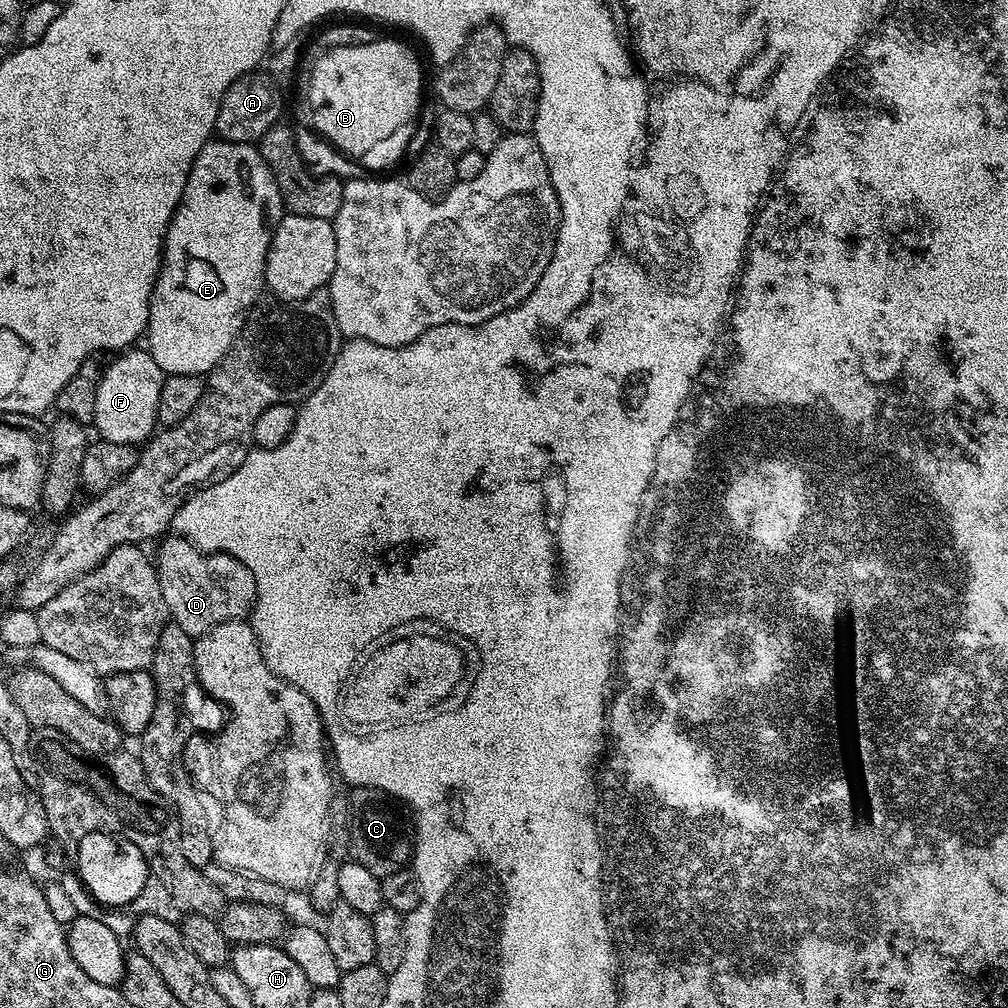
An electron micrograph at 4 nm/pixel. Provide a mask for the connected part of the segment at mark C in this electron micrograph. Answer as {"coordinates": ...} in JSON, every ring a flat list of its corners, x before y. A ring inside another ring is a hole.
{"coordinates":[[357,787,351,789,347,804,350,859,381,878,409,867,414,851,414,821,408,805,377,788]]}

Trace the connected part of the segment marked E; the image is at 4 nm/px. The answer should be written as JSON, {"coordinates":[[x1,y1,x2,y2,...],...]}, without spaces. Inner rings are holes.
{"coordinates":[[213,138,198,154,198,158,192,163,192,169,188,171,186,186,182,198,178,202,172,221,168,227,168,233,164,239,164,254,160,257,160,273,156,275,156,285,152,287,152,301,148,303,148,327,146,329,146,350,162,366,162,370,169,376,178,374,190,374,203,377,211,373,212,369,223,360,224,356,232,348,232,344,240,335,240,329,246,323,246,317,252,311,252,304,265,291,264,271,266,270,266,258,268,247,272,241,272,232,280,222,280,217,285,215,284,199,280,197,280,188,276,185,274,174,270,166,262,158,259,147,256,144,239,144,229,140]]}

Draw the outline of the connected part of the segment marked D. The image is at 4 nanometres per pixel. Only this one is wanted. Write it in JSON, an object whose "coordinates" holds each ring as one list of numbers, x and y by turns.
{"coordinates":[[172,534,168,538,154,563,171,623,182,626,186,634,195,638,227,620,239,620,251,613,256,583,247,566,227,552,201,552,183,536]]}

